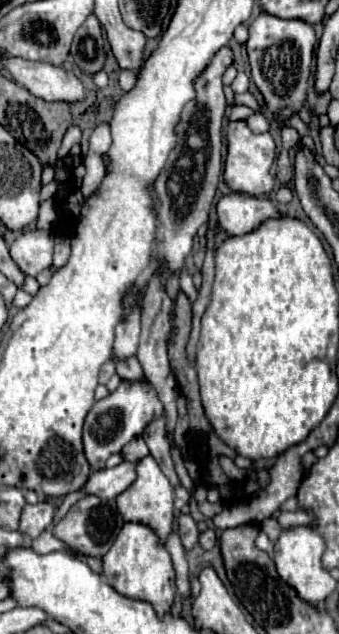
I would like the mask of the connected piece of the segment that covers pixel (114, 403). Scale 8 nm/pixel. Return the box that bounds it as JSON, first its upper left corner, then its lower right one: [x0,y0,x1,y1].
[82,380,162,470]

